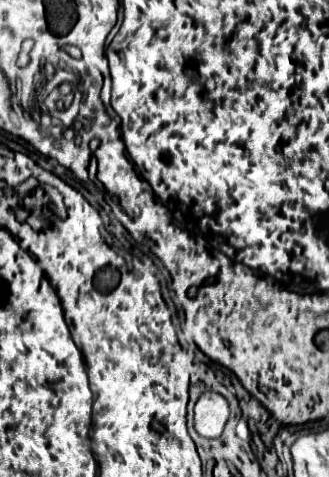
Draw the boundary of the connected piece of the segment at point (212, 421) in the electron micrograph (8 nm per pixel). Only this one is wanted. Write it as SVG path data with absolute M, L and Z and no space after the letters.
M204 392L196 406L194 406L196 418L194 428L204 438L218 438L224 430L224 424L228 422L228 402L218 392Z

